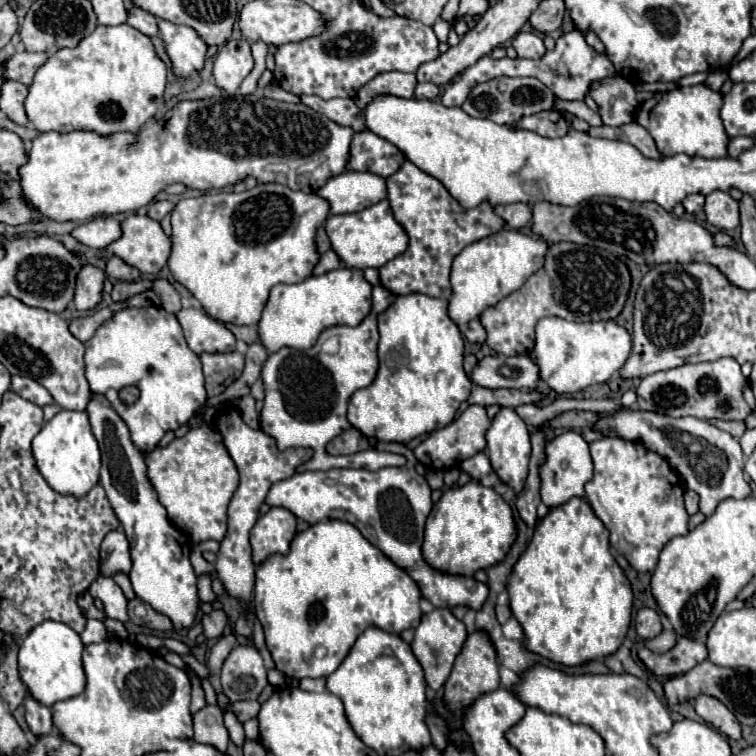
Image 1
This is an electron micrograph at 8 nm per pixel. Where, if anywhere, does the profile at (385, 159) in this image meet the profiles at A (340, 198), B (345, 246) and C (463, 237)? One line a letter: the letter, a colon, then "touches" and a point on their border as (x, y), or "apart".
A: touches (367, 170)
B: apart
C: touches (396, 170)

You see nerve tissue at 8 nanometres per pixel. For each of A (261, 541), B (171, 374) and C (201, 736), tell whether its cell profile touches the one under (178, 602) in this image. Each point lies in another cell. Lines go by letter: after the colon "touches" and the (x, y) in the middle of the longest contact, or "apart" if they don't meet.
A: apart
B: touches (122, 419)
C: apart

